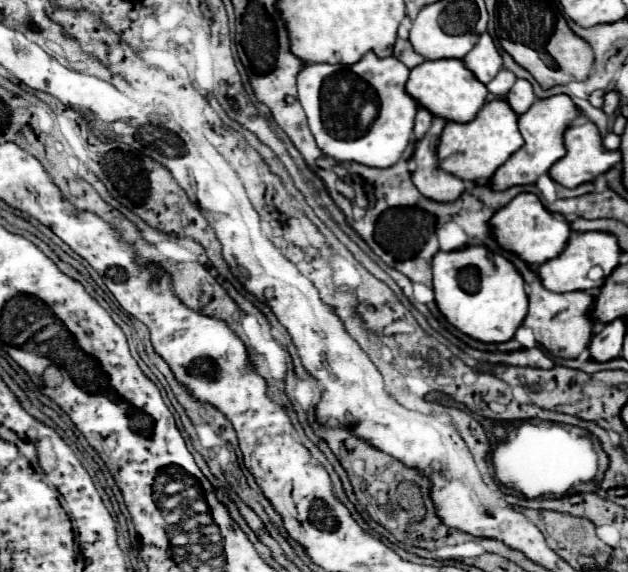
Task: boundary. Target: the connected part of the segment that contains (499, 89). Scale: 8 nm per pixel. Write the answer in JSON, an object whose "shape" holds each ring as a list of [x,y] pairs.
{"shape":[[[501,70],[501,72],[487,84],[487,90],[489,90],[493,96],[505,96],[505,94],[511,90],[511,86],[513,86],[515,80],[517,80],[517,78],[513,76],[513,72]]]}

